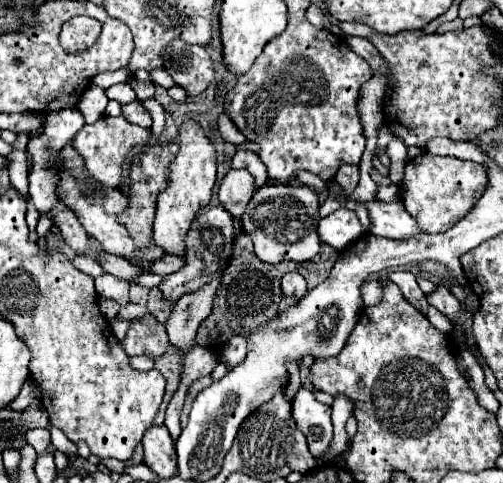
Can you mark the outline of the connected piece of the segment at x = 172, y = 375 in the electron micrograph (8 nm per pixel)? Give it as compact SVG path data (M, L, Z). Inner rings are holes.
M170 345L168 351L166 351L166 355L160 357L160 359L156 359L154 367L156 367L160 373L164 373L164 377L166 377L166 389L163 401L153 421L154 425L163 425L168 403L170 403L170 399L172 399L172 395L174 395L178 383L180 383L180 371L182 371L182 365L180 365L180 351Z

